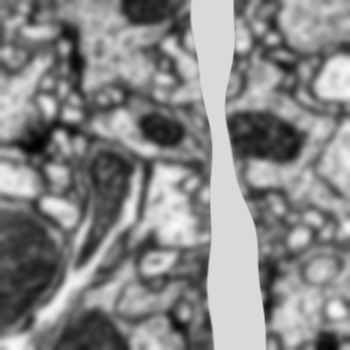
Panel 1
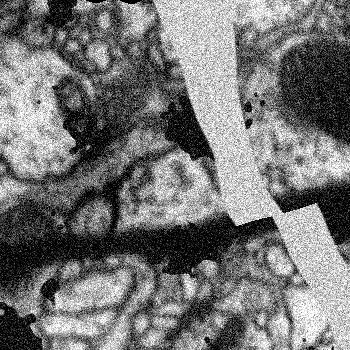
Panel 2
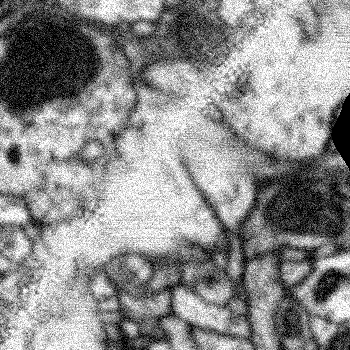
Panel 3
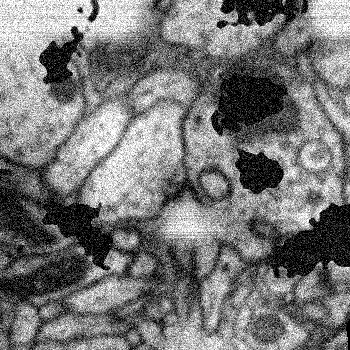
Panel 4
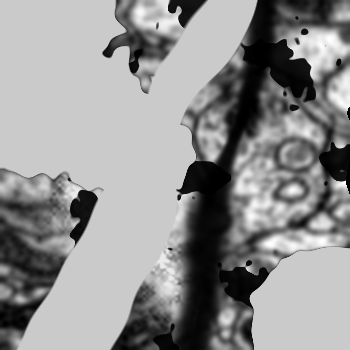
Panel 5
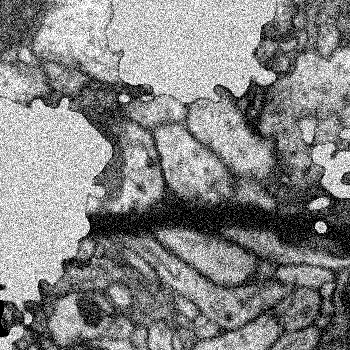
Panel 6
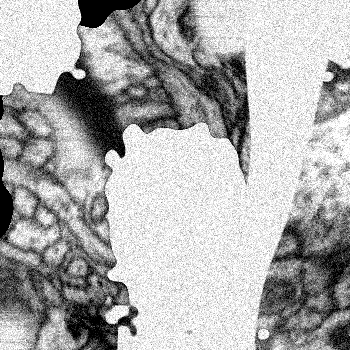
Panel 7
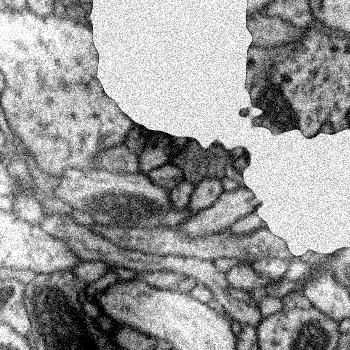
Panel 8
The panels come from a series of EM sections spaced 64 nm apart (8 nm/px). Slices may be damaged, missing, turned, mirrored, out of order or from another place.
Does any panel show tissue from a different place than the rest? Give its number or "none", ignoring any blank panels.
1

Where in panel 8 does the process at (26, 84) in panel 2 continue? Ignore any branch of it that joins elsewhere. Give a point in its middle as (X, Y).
(62, 96)

